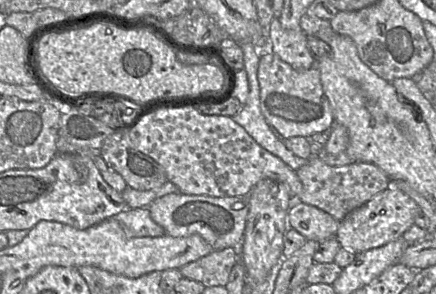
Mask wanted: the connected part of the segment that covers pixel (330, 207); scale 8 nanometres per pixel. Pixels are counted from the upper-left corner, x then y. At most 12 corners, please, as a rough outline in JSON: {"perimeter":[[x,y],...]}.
{"perimeter":[[311,154],[294,202],[338,221],[390,187],[371,163],[334,167]]}

